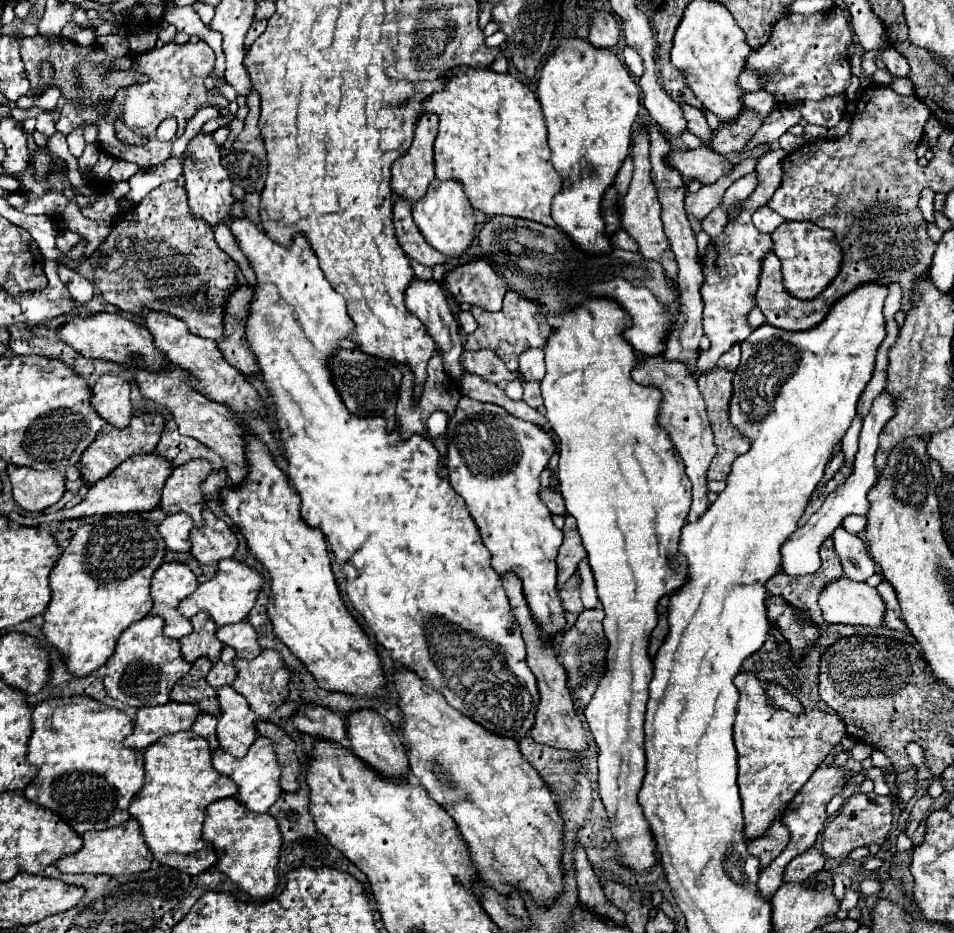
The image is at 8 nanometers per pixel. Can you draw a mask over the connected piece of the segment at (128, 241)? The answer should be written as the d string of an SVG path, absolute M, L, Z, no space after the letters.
M166 181L160 188L152 190L134 209L130 210L130 220L120 218L116 224L112 224L112 232L108 240L98 248L104 250L104 254L118 248L126 256L126 264L116 272L106 270L94 270L96 274L96 288L102 294L102 298L108 304L114 304L116 308L130 312L134 316L140 316L144 308L172 314L180 320L184 320L192 334L210 338L210 340L222 340L224 338L224 302L228 296L238 288L238 266L236 262L218 248L214 240L214 232L210 226L200 222L200 218L194 218L188 210L188 196L182 186L175 181Z

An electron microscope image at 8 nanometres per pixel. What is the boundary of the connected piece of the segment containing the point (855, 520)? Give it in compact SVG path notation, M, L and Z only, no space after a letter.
M848 516L844 522L842 522L842 526L850 532L850 534L860 534L862 530L864 530L864 526L866 526L866 522L864 522L864 516Z

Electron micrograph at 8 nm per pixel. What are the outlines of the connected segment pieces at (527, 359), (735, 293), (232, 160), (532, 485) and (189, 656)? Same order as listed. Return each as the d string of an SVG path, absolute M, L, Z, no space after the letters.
M530 348L520 354L520 372L528 380L542 380L546 374L544 352L540 348Z
M776 148L768 154L762 156L758 162L756 170L760 174L760 186L744 200L740 206L732 208L730 212L730 222L724 228L724 232L716 238L710 240L708 248L704 250L704 256L700 256L702 272L704 272L704 284L702 284L702 298L704 298L704 334L710 338L710 348L700 354L698 358L698 370L708 372L716 366L718 358L730 350L734 342L742 342L750 336L754 330L748 324L748 314L756 306L754 294L758 290L758 278L762 272L762 262L766 254L772 252L772 236L762 234L754 224L752 224L752 214L760 208L766 206L780 186L782 178L782 160L786 152L782 148Z
M254 100L254 108L246 116L246 128L234 140L232 150L226 156L226 172L230 180L246 192L262 192L266 182L266 148L258 128L260 100Z
M462 398L452 422L448 422L450 486L466 500L466 506L482 534L482 542L492 554L492 568L496 574L504 576L514 572L522 580L524 598L532 612L532 620L536 626L540 626L540 638L544 642L554 642L554 636L560 634L566 626L566 610L556 592L556 554L562 544L562 530L554 526L550 510L540 500L540 474L548 466L548 460L554 452L556 440L550 430L518 420L500 406L492 408L492 404L472 398Z
M198 612L192 618L192 626L194 626L194 632L180 640L184 660L194 662L200 656L206 656L212 664L216 664L216 660L220 658L220 652L224 648L224 644L220 644L220 640L216 638L218 626L214 624L214 620L210 618L208 612Z

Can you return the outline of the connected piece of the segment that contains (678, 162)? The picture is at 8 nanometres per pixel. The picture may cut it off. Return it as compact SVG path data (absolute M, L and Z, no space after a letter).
M698 146L692 150L672 148L666 154L666 162L676 168L682 178L698 180L702 184L712 184L722 174L728 174L728 170L732 170L732 164L724 160L724 156L716 154L710 146Z

